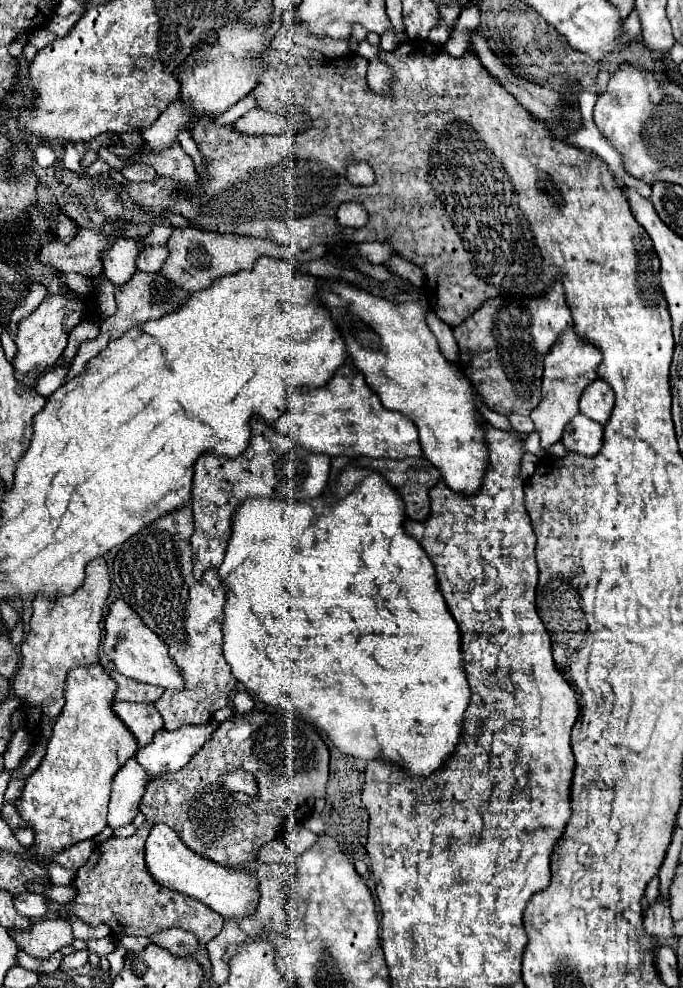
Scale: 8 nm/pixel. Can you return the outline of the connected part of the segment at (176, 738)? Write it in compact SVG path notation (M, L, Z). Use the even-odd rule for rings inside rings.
M210 721L206 725L182 727L178 731L160 729L154 735L152 743L136 751L136 759L146 769L148 781L156 779L162 773L180 771L190 761L190 757L210 739L216 727L218 723Z

